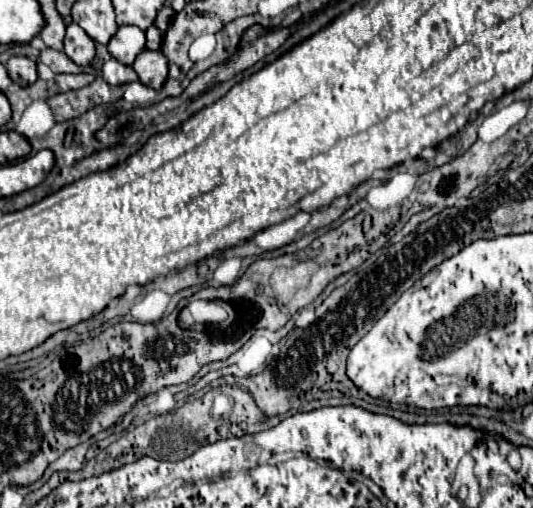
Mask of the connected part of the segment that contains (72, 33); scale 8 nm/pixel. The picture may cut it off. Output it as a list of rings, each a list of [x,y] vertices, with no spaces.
[[[70,23],[66,27],[66,37],[64,37],[64,53],[76,63],[76,65],[88,65],[96,51],[94,51],[94,41],[84,33],[84,29],[76,23]]]

